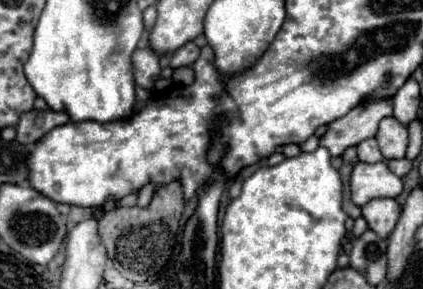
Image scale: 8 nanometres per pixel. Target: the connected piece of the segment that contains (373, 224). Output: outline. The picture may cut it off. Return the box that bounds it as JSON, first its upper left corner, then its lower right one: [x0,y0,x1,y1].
[363,198,401,238]

